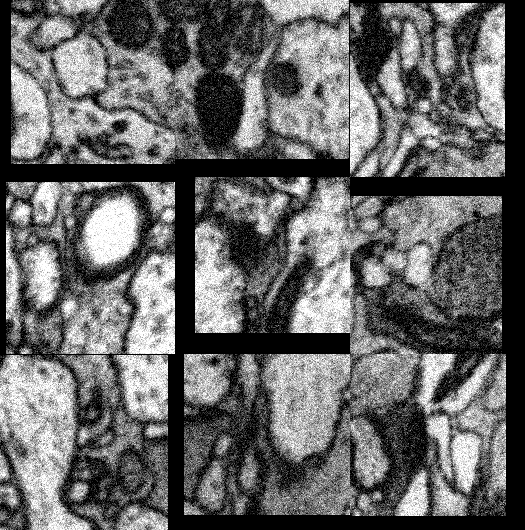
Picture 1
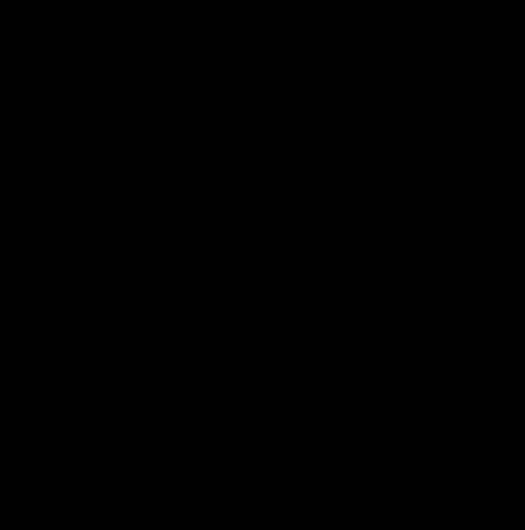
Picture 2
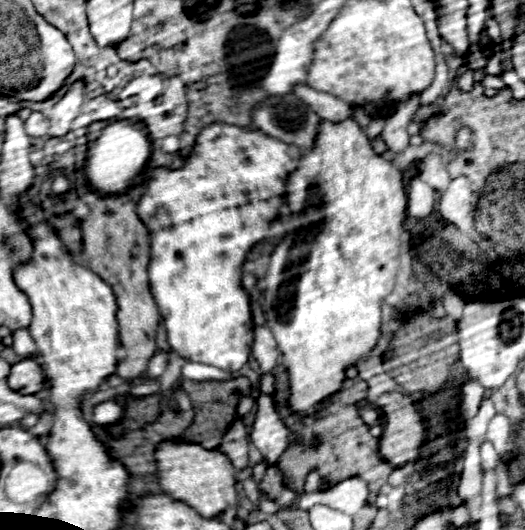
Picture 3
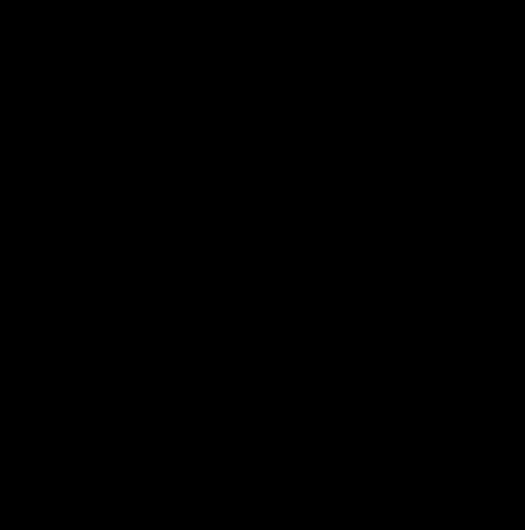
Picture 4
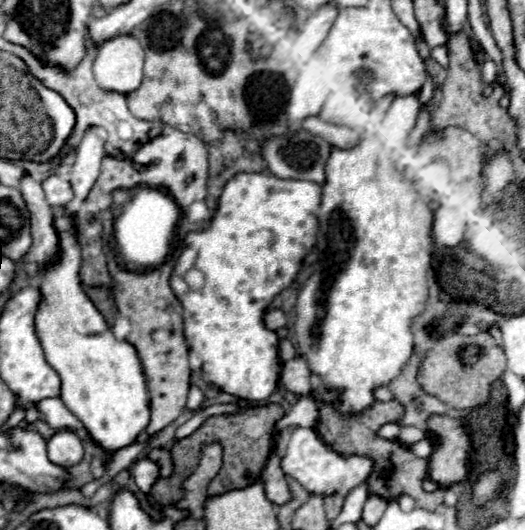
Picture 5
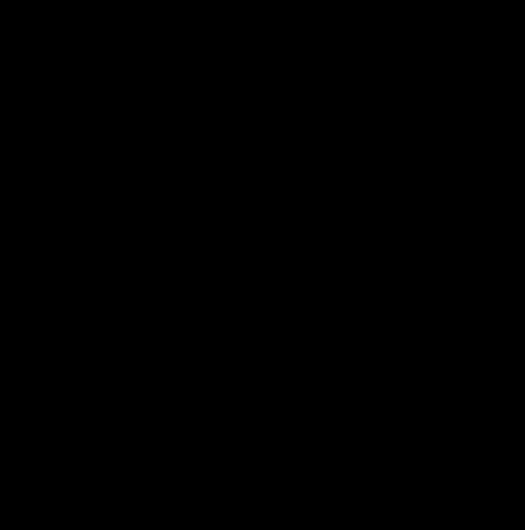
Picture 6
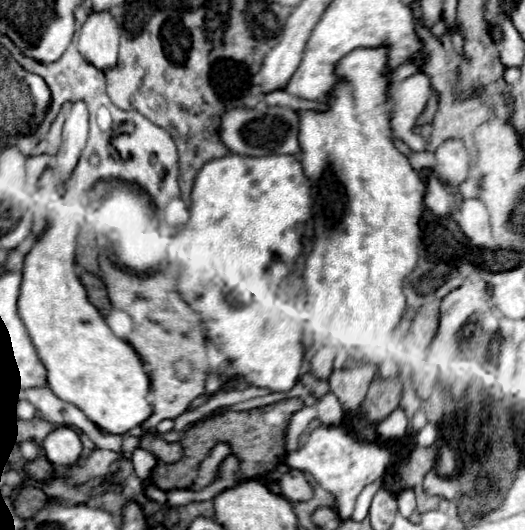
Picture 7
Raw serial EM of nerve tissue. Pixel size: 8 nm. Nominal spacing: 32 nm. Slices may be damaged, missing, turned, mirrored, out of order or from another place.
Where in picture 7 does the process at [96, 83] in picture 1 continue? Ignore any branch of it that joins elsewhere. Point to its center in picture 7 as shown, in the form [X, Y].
[100, 42]

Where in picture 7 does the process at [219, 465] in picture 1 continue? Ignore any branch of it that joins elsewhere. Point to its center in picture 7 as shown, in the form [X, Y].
[294, 487]

